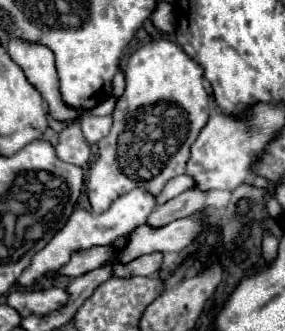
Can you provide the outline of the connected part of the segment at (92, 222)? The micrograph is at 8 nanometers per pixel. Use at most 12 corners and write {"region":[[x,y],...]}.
{"region":[[136,188],[102,214],[74,210],[16,284],[34,286],[74,248],[110,244],[144,224],[154,196]]}

